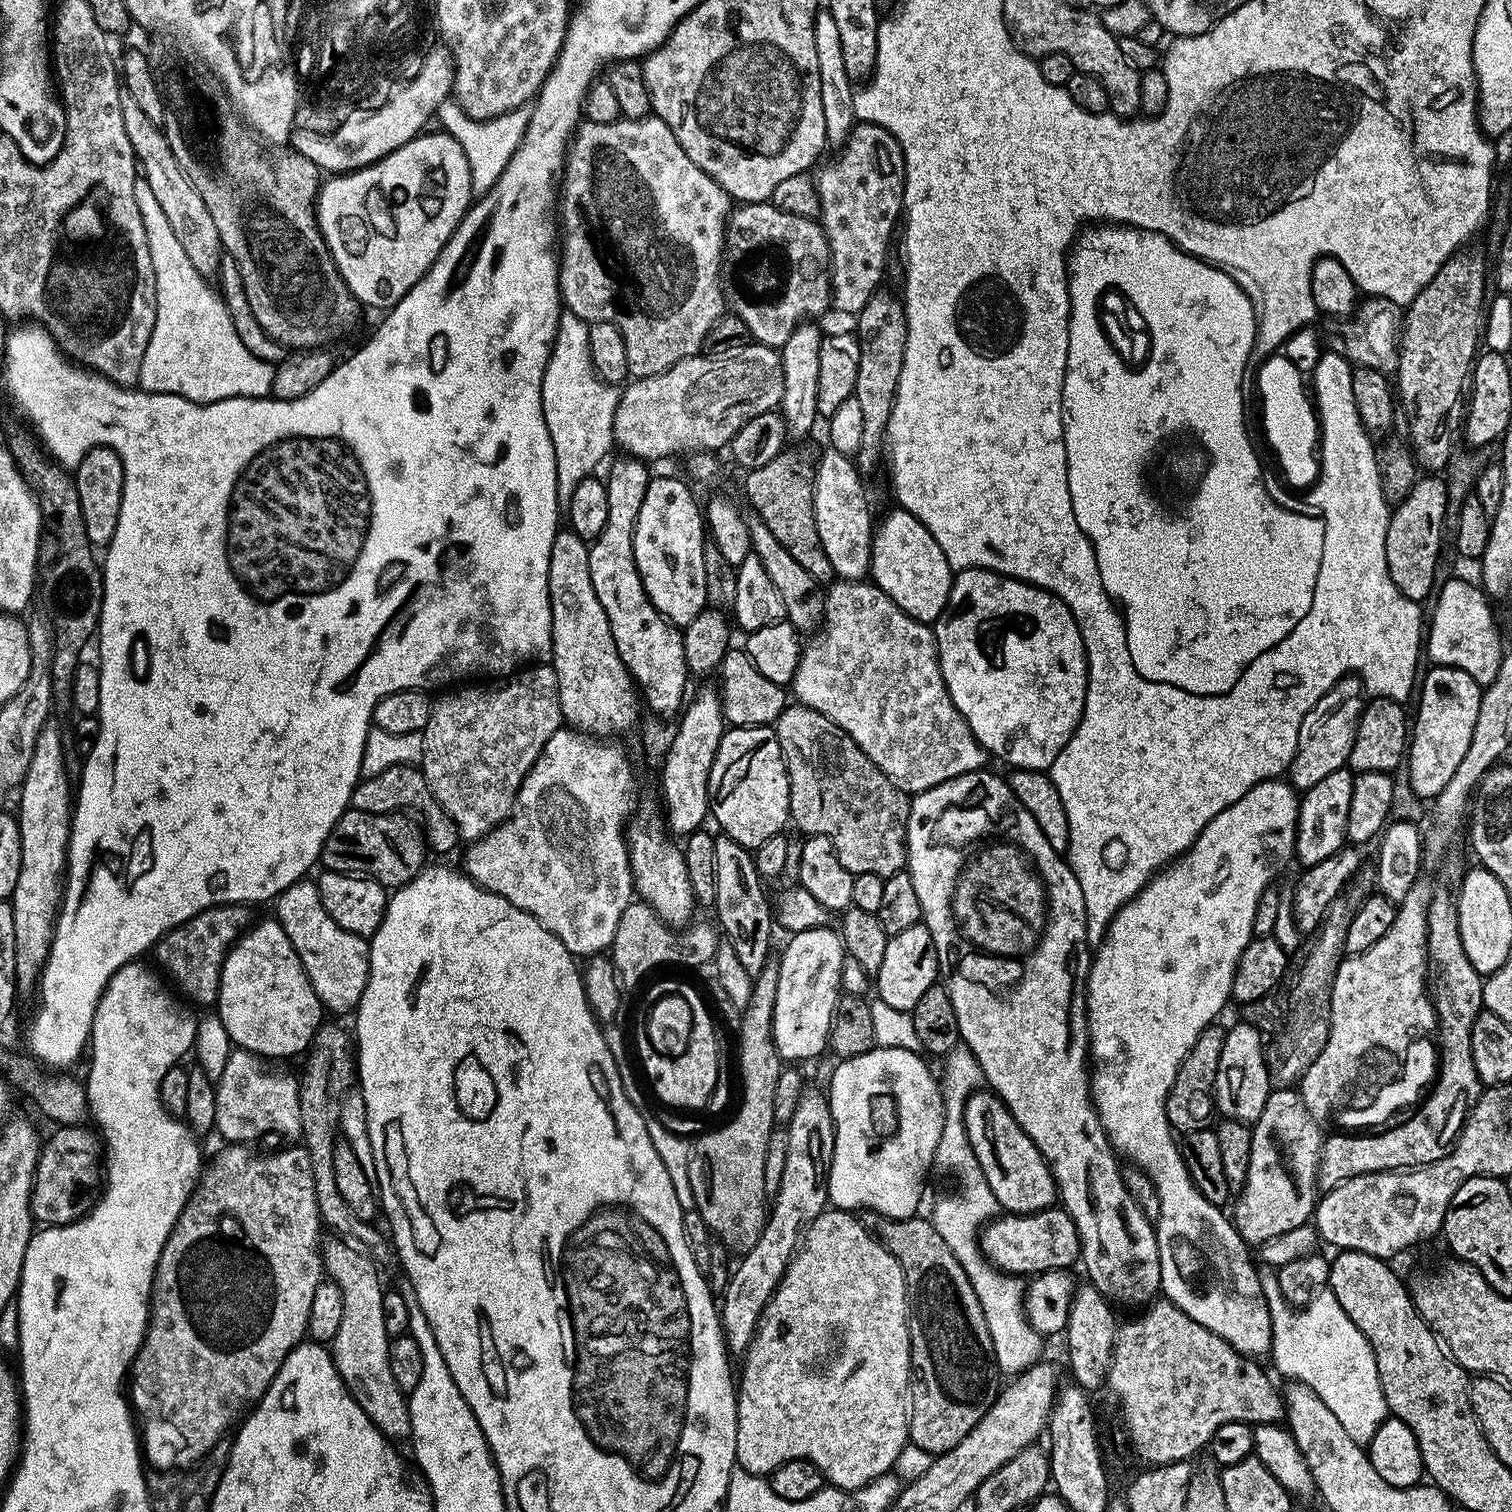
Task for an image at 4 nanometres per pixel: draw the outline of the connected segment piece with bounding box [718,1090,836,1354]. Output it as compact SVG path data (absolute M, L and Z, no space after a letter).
M805 1091L800 1100L800 1105L794 1111L794 1116L786 1125L788 1137L790 1138L790 1150L786 1150L786 1170L782 1174L782 1186L779 1192L775 1193L773 1202L770 1204L770 1211L766 1216L766 1223L758 1242L749 1252L739 1257L740 1265L724 1292L724 1304L719 1309L718 1315L722 1325L722 1331L726 1337L726 1348L729 1353L743 1354L748 1351L752 1344L752 1338L756 1334L756 1325L760 1323L760 1315L768 1301L776 1295L776 1289L780 1286L780 1279L788 1271L788 1265L792 1263L802 1244L802 1237L813 1220L820 1217L829 1203L828 1198L828 1171L832 1169L832 1155L834 1154L834 1142L836 1141L836 1123L832 1121L832 1112L828 1109L828 1102L825 1095L820 1091Z

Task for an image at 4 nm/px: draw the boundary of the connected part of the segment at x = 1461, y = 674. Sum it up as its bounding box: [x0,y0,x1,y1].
[1406,666,1482,798]

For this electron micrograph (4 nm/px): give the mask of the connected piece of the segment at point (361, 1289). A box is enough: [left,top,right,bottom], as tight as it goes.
[322,1238,412,1441]

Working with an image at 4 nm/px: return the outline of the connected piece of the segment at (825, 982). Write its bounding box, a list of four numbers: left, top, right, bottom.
[772,927,844,1061]

